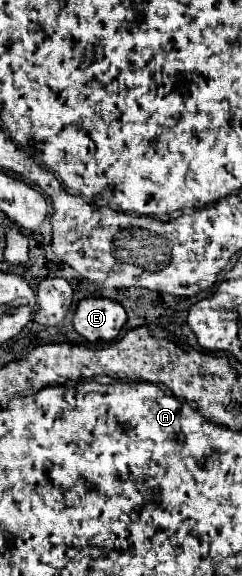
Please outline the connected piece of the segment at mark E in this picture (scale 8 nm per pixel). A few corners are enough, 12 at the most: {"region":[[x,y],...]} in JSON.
{"region":[[84,298],[74,328],[88,342],[110,342],[126,322],[108,298]]}

